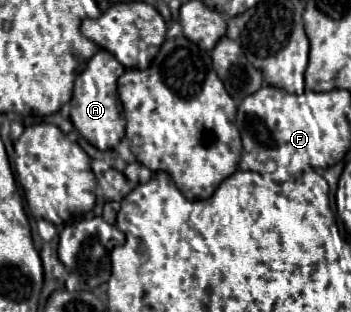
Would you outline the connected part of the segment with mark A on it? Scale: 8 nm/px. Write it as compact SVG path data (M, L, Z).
M99 49L83 69L83 73L75 79L73 87L73 99L71 99L71 121L75 129L97 149L107 151L113 149L121 137L125 135L125 117L119 109L119 97L117 97L117 79L125 67L109 55L109 51Z

